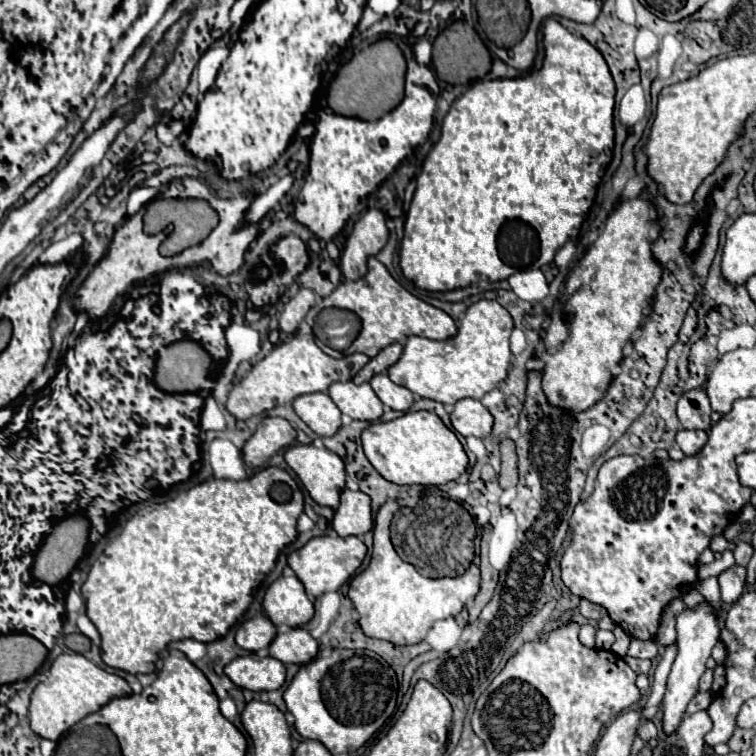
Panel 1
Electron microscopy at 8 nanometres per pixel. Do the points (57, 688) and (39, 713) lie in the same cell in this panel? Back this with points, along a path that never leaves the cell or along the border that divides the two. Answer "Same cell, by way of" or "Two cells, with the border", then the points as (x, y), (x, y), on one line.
Same cell, by way of (50, 699)

